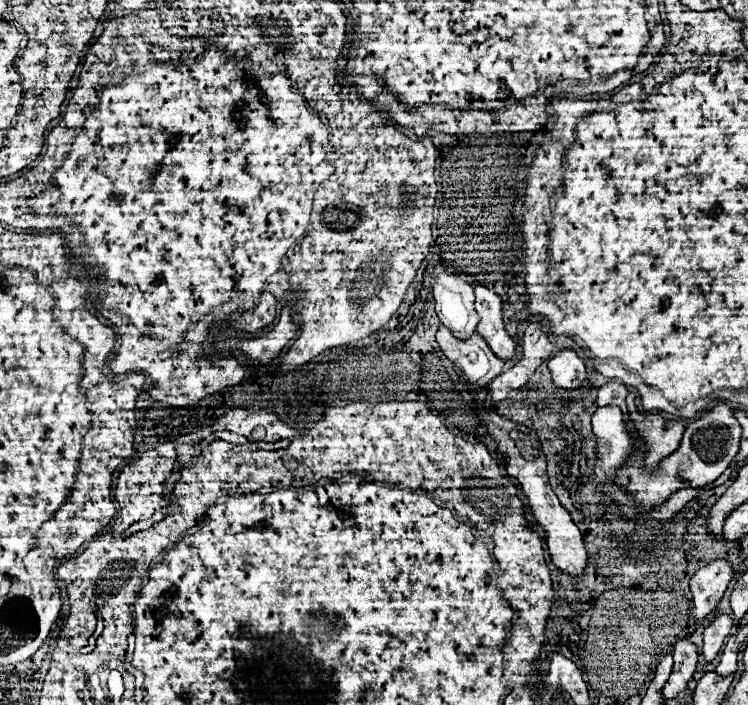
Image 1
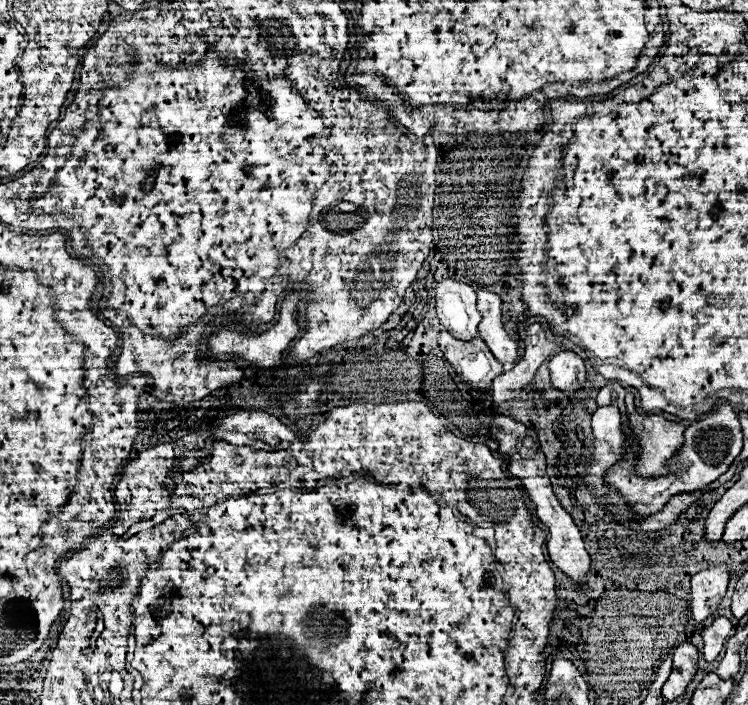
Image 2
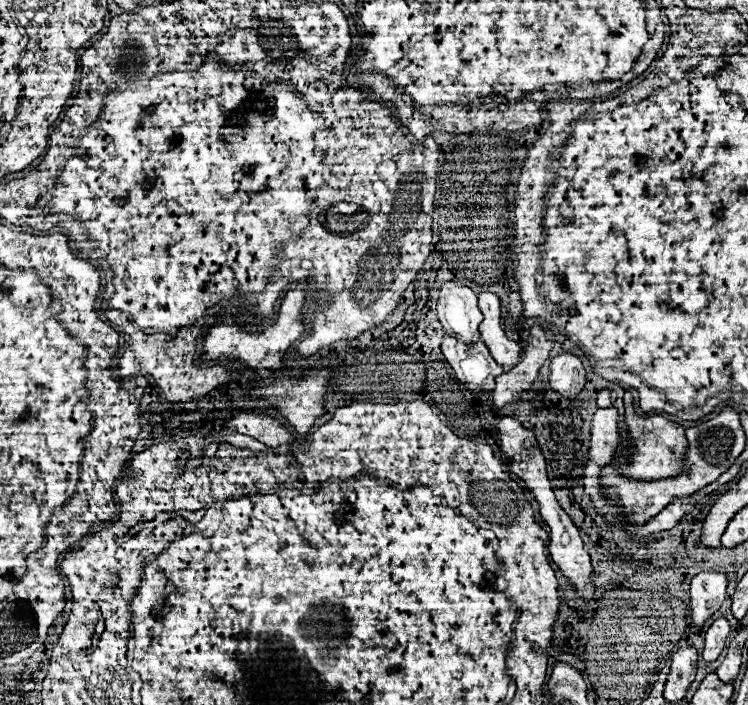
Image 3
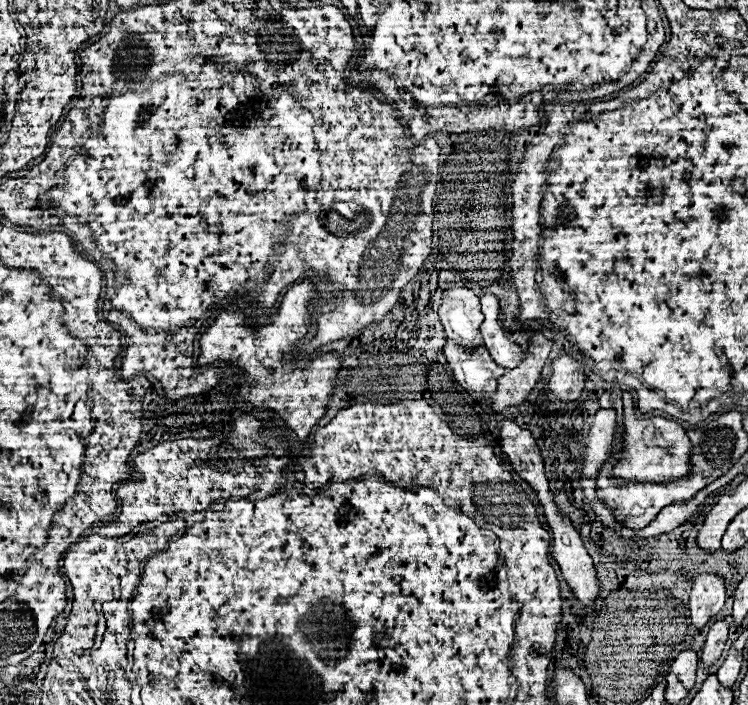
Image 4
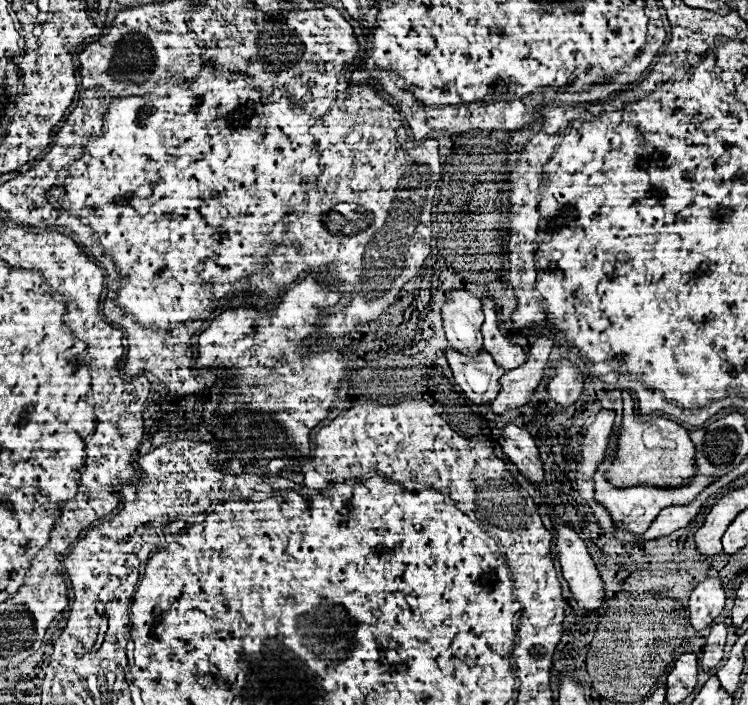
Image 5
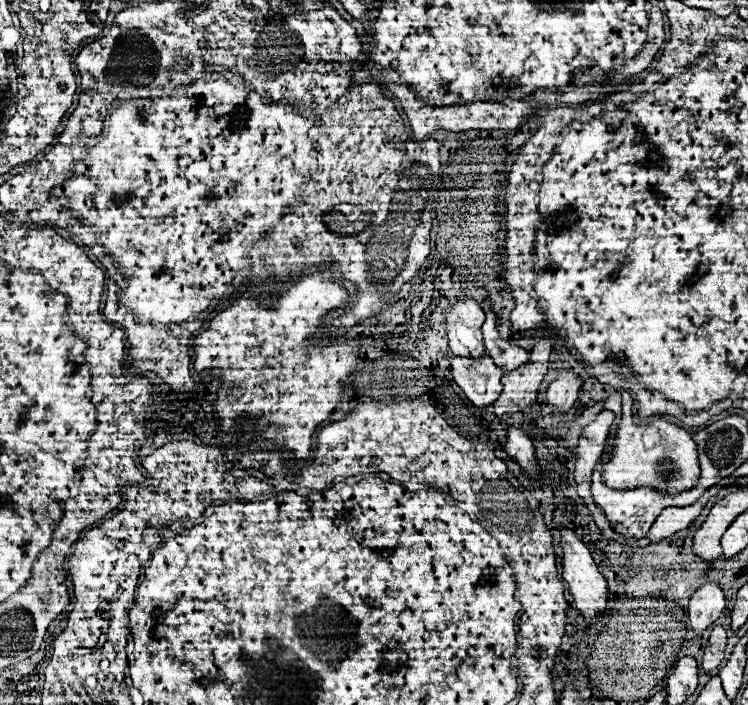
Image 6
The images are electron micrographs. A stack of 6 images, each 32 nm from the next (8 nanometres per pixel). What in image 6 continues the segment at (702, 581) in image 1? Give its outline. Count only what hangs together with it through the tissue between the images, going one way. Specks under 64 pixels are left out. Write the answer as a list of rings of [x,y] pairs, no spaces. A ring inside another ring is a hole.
[[[706,582],[690,598],[690,606],[688,606],[690,626],[698,636],[702,636],[702,632],[720,618],[722,610],[724,610],[724,592],[720,584]]]

